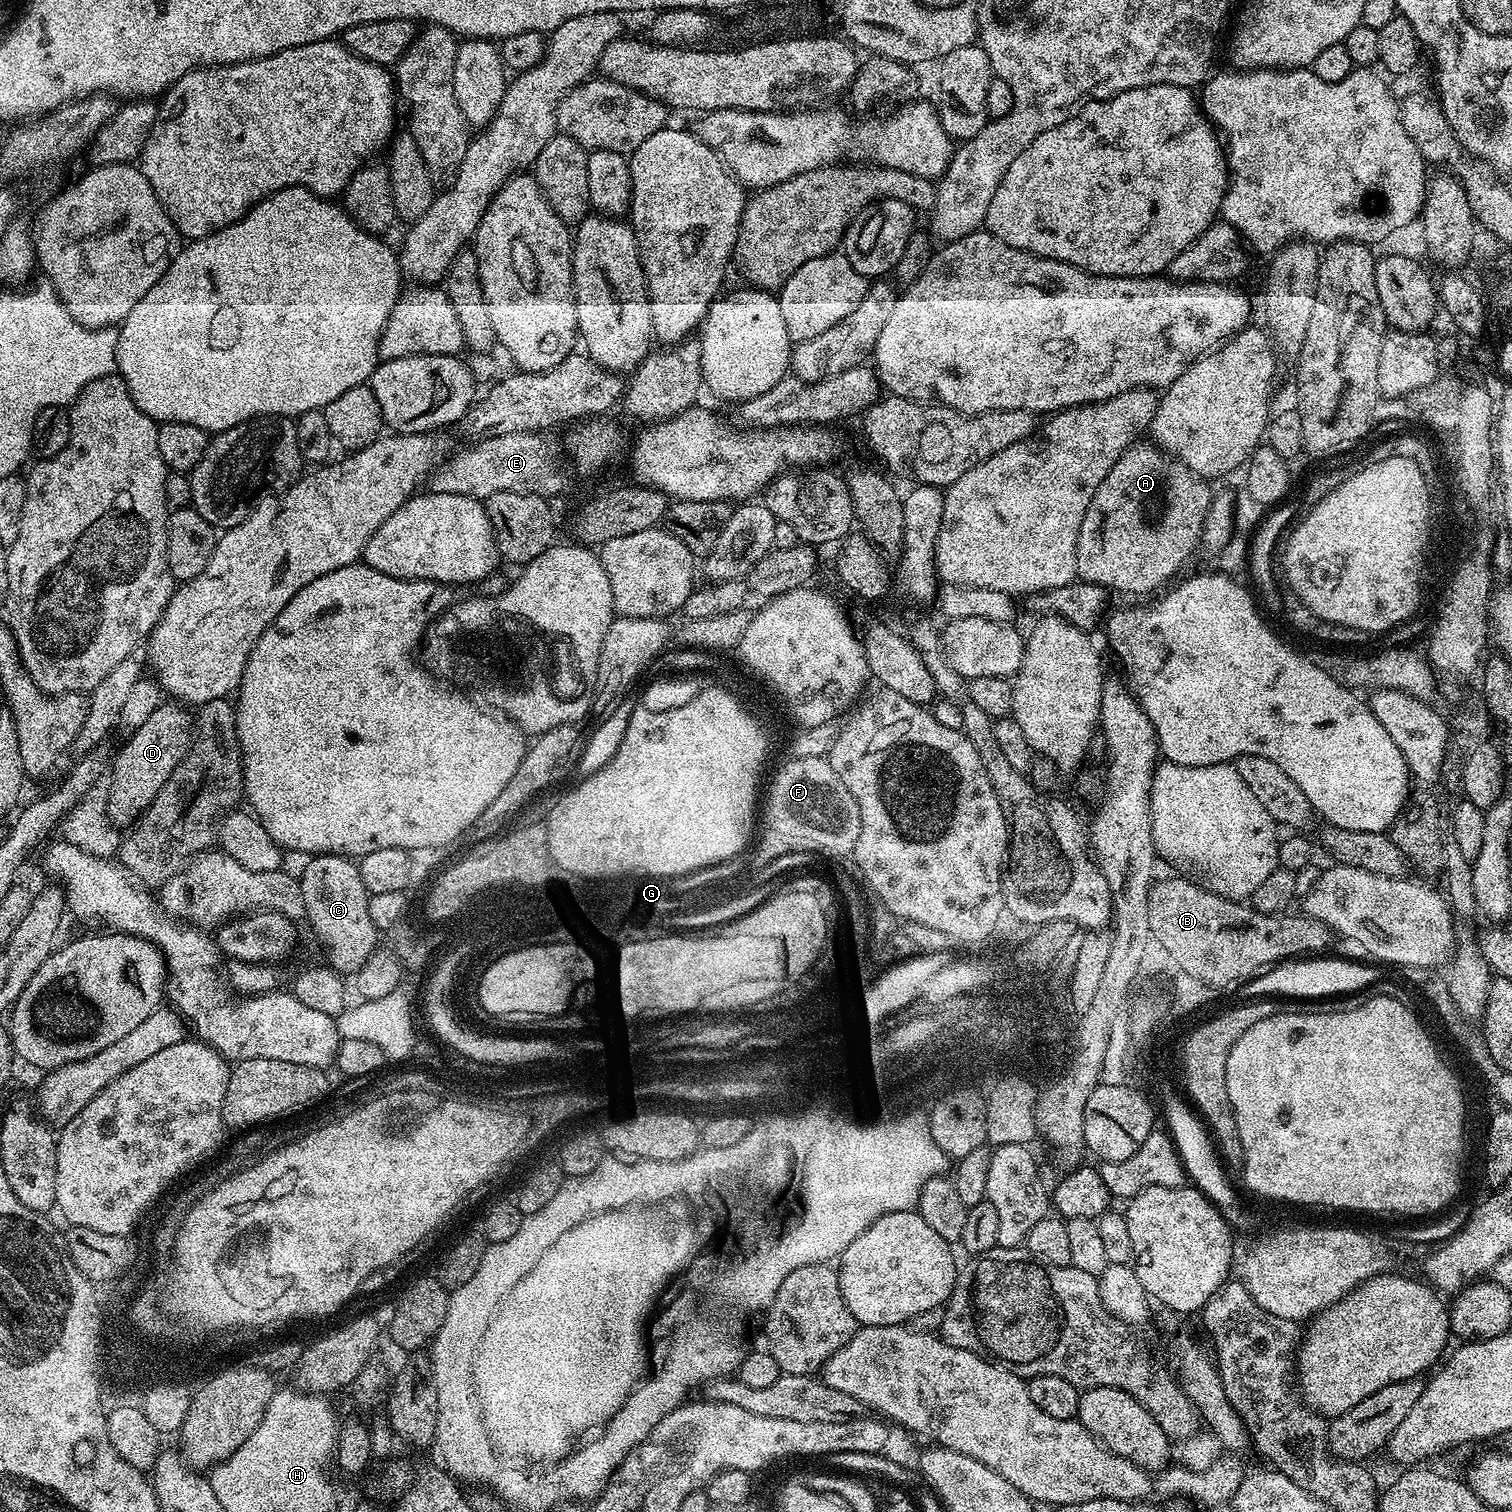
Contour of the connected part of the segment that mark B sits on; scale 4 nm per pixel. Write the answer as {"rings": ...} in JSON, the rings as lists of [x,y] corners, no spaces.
{"rings":[[[1186,878],[1157,879],[1149,893],[1148,909],[1149,925],[1155,936],[1174,954],[1180,966],[1199,977],[1200,982],[1208,982],[1210,986],[1223,985],[1226,989],[1231,989],[1241,981],[1253,979],[1257,975],[1258,964],[1266,968],[1285,960],[1316,954],[1319,953],[1316,951],[1324,949],[1334,939],[1331,929],[1310,914],[1296,916],[1291,912],[1260,913],[1247,903],[1226,899]]]}

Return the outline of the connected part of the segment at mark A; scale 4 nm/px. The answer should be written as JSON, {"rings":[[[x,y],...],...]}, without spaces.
{"rings":[[[1143,443],[1133,444],[1125,450],[1122,458],[1118,458],[1118,462],[1114,462],[1110,474],[1102,478],[1082,518],[1076,547],[1076,574],[1083,583],[1100,584],[1106,589],[1115,590],[1123,586],[1128,568],[1144,568],[1145,586],[1163,589],[1169,583],[1167,580],[1200,544],[1204,515],[1214,495],[1213,489],[1208,489],[1209,481],[1155,443]]]}

